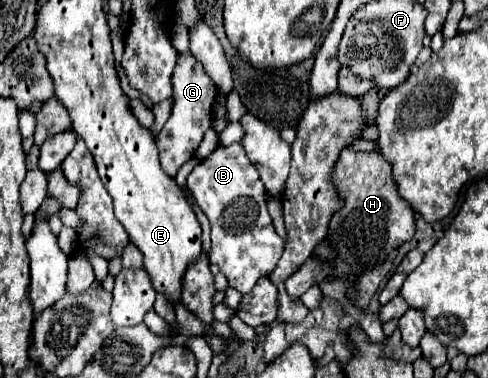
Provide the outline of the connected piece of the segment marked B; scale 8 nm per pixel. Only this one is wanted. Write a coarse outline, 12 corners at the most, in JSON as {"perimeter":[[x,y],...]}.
{"perimeter":[[242,144],[188,176],[210,262],[246,294],[284,252]]}

